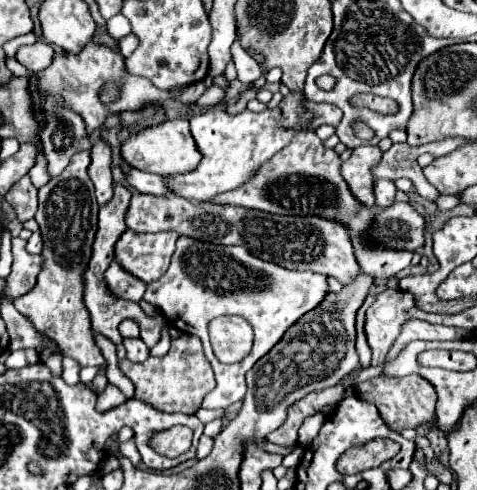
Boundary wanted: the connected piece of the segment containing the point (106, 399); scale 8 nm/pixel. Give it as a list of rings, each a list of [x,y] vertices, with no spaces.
[[[107,384],[107,388],[105,388],[103,396],[97,396],[95,410],[97,410],[97,412],[107,412],[107,410],[111,410],[111,408],[121,406],[125,400],[127,400],[127,398],[125,398],[125,396],[123,396],[115,386]]]

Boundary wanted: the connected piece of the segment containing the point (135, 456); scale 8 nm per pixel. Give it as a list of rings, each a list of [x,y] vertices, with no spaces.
[[[129,438],[127,442],[123,442],[123,444],[121,444],[121,454],[123,454],[123,456],[127,456],[133,464],[141,462],[141,458],[139,458],[139,450],[137,450],[137,446],[135,446],[135,440],[133,440],[133,438]]]

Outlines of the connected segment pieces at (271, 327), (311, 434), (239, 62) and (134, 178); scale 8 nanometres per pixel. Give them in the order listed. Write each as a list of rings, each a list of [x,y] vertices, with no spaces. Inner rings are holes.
[[[179,236],[169,270],[159,280],[147,284],[145,300],[157,306],[171,326],[179,328],[181,332],[195,330],[195,334],[201,338],[205,356],[211,362],[217,380],[217,386],[203,398],[201,408],[217,410],[227,408],[245,396],[245,374],[281,340],[293,322],[297,322],[305,312],[313,310],[321,302],[327,290],[329,286],[323,274],[281,268],[273,262],[265,262],[253,256],[243,246],[213,246],[189,236]],[[223,314],[243,316],[255,330],[253,350],[237,364],[221,364],[209,344],[207,322]]]
[[[321,412],[305,418],[303,426],[299,428],[299,444],[301,444],[301,446],[307,446],[307,444],[319,434],[323,422],[325,422],[325,414],[321,414]]]
[[[237,40],[233,44],[233,48],[231,48],[231,54],[233,54],[233,62],[235,62],[235,68],[237,68],[237,74],[239,74],[239,82],[251,84],[251,82],[255,82],[261,76],[259,64],[239,46]]]
[[[133,168],[127,172],[125,178],[129,186],[139,194],[153,194],[153,196],[167,194],[167,186],[163,186],[163,178],[157,174],[149,174],[149,172],[141,172]]]

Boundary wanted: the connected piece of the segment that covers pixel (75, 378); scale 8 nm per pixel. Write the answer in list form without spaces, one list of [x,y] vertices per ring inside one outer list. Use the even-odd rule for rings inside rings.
[[[64,356],[62,359],[63,380],[67,384],[79,384],[79,364],[75,360]]]

